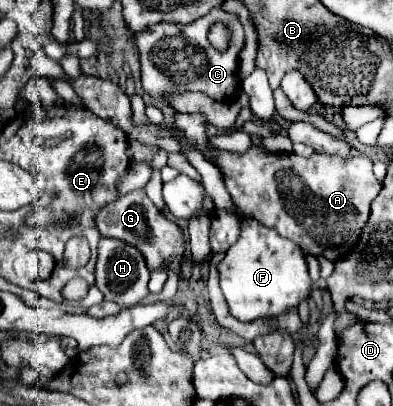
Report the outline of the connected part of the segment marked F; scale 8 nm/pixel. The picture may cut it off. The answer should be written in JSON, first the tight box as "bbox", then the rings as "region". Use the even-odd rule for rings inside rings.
{"bbox":[218,215,312,321],"region":[[[246,215],[242,219],[240,237],[226,251],[226,257],[220,261],[218,271],[220,287],[230,313],[240,321],[280,315],[288,307],[296,307],[300,299],[310,295],[312,289],[302,249],[292,241],[282,239],[274,229],[258,223],[252,215]]]}

